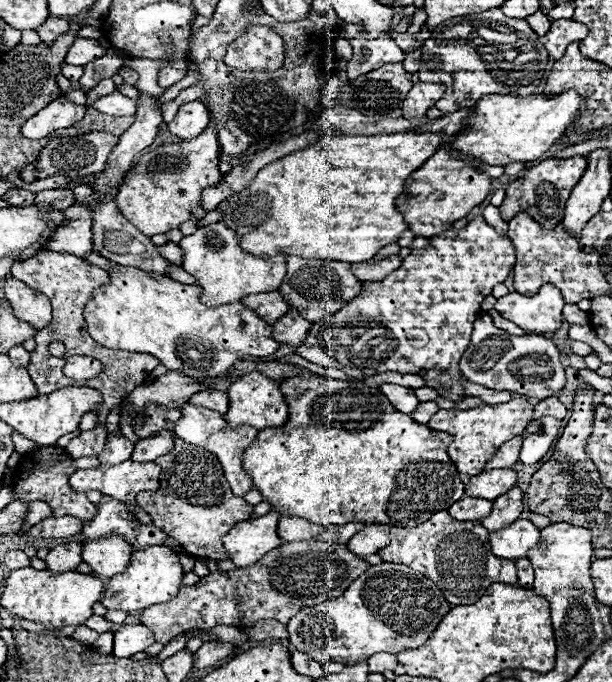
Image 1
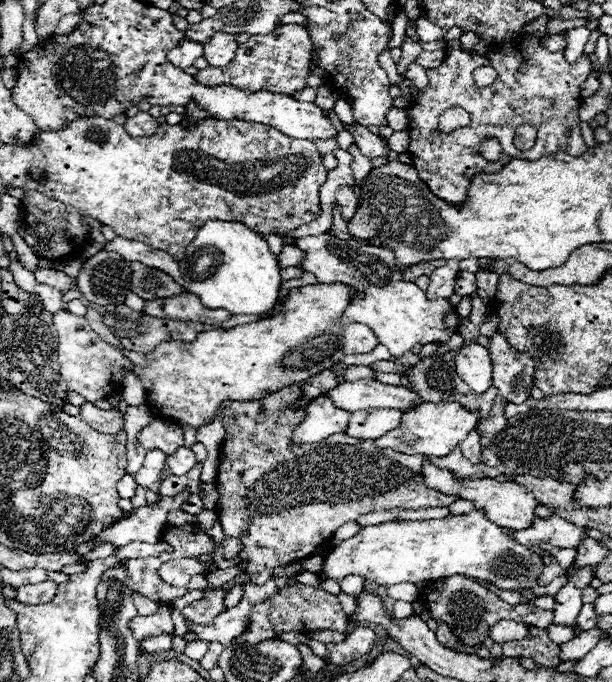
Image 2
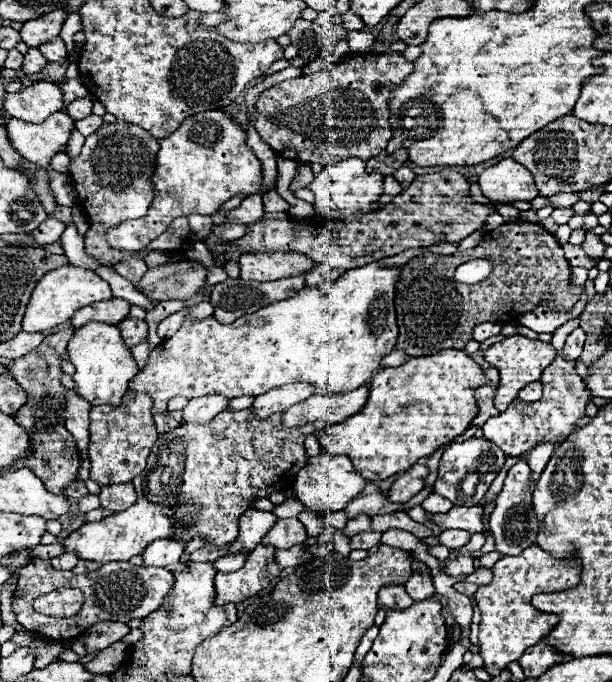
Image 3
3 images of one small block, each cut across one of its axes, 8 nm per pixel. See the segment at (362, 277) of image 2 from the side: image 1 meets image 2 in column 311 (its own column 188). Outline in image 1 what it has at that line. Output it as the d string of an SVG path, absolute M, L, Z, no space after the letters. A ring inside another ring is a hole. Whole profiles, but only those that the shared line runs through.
M210 224L198 228L192 236L184 236L178 244L184 250L182 268L190 272L202 286L202 302L206 306L222 306L242 300L250 294L274 292L280 288L286 274L286 254L256 256L240 248L236 232L224 224Z

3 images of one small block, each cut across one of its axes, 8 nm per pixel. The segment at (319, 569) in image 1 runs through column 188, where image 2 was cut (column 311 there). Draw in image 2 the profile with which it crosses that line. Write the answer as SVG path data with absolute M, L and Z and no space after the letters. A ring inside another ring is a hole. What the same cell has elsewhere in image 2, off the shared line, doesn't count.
M292 584L280 588L266 602L260 602L250 610L250 624L244 634L240 634L234 642L264 642L270 638L278 638L284 632L314 632L314 630L336 630L348 632L348 618L338 602L338 598L326 590L308 586L308 584Z

